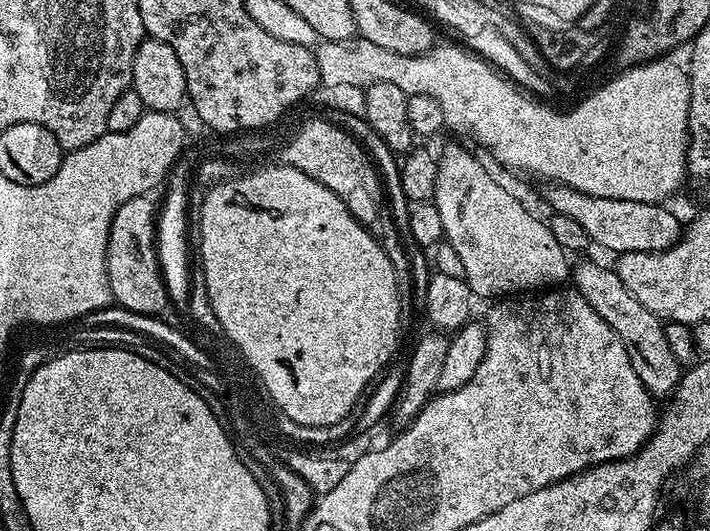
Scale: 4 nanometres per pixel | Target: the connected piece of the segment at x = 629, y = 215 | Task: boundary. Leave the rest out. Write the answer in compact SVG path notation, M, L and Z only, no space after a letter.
M553 183L548 192L548 204L557 216L574 218L574 222L582 225L582 230L586 230L589 241L593 245L605 248L608 252L619 254L621 252L665 252L670 246L674 246L681 238L682 223L671 212L664 208L663 203L651 204L650 202L630 202L626 198L598 198L594 194L582 194L580 190L574 190L565 184Z

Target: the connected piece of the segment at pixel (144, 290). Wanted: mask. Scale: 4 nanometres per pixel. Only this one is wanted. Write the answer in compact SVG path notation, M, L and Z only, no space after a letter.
M151 195L139 196L118 206L118 214L114 214L108 235L106 270L112 299L119 307L137 311L138 314L159 316L170 301L164 275L160 272L160 257L156 254L158 208L152 205L152 199Z

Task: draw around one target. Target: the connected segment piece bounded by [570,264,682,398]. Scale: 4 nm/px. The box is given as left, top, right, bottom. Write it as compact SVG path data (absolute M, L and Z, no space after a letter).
M580 264L576 268L575 265L571 269L570 280L575 291L580 292L582 298L586 298L590 306L594 306L594 310L598 310L599 316L606 321L606 326L610 326L610 330L614 330L614 334L622 338L622 342L626 345L626 354L630 354L630 366L634 366L634 374L638 374L645 390L656 398L671 397L672 391L680 381L682 366L678 358L674 358L666 342L665 321L658 319L650 310L646 310L646 306L642 306L642 302L638 302L638 298L634 298L634 294L626 290L626 286L622 286L622 278L618 278L618 274L611 267Z

